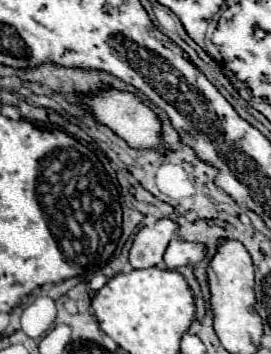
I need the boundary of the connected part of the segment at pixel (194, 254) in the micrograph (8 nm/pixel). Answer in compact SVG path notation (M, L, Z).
M174 238L164 254L164 262L168 268L178 268L178 266L186 266L186 264L198 264L200 260L206 258L206 244L202 242L186 242L180 238Z

